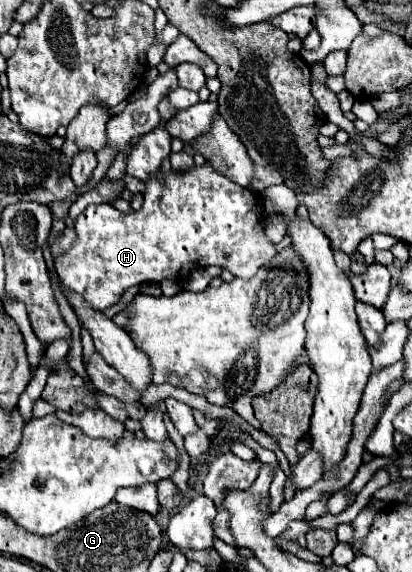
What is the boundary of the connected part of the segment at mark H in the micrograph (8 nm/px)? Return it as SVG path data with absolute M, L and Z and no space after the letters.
M209 162L185 172L155 172L145 180L143 198L145 202L141 210L129 214L123 214L107 204L89 206L75 222L77 238L73 246L55 258L55 272L59 280L69 290L81 294L95 310L103 312L105 308L117 304L131 286L141 286L147 282L159 284L165 278L183 282L189 272L199 266L221 266L239 278L253 278L257 270L277 254L275 244L261 228L259 214L263 212L263 204L259 194L237 186L237 182L231 182L225 174L213 170Z

